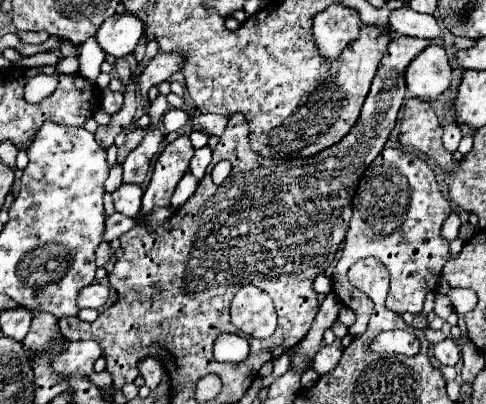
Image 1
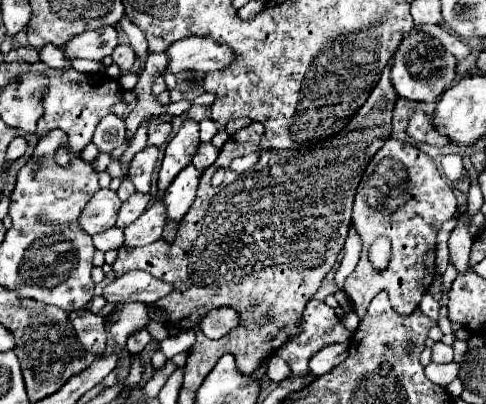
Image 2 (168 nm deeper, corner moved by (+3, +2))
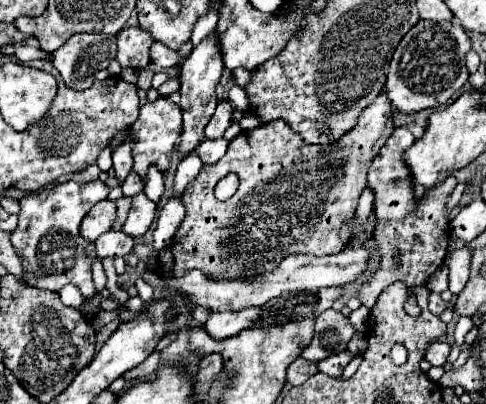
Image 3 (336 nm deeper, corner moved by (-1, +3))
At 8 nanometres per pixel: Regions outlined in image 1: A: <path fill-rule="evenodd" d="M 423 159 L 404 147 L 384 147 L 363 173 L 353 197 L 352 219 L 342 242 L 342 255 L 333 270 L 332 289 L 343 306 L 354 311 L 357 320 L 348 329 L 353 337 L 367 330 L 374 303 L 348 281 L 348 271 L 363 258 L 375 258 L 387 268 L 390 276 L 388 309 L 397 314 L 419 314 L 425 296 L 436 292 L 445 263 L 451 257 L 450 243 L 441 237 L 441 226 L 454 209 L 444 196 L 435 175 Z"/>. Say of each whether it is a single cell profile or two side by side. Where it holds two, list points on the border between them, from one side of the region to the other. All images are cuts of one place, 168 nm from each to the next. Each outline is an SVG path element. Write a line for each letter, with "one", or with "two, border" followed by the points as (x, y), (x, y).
A: one

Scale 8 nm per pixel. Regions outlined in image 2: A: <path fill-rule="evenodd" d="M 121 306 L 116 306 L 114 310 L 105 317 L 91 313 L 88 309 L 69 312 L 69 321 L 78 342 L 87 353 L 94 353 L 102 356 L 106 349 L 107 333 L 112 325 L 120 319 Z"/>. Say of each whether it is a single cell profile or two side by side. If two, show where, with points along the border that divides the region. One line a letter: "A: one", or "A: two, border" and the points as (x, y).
A: one

